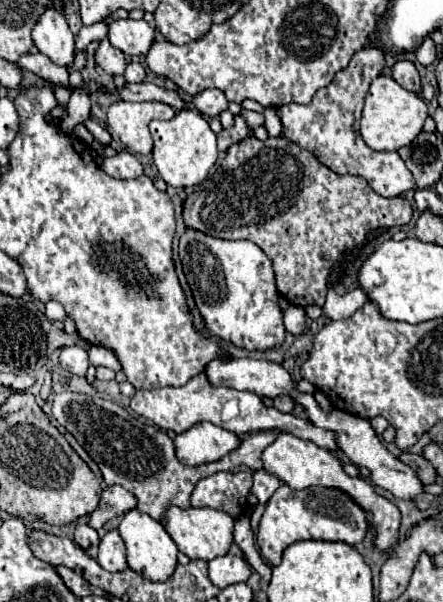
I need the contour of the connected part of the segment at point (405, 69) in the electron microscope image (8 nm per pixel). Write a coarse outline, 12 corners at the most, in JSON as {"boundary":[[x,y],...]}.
{"boundary":[[411,61],[393,65],[393,79],[419,93],[419,73]]}

